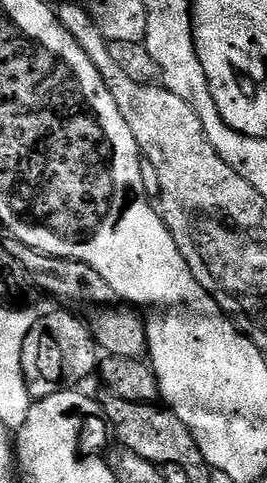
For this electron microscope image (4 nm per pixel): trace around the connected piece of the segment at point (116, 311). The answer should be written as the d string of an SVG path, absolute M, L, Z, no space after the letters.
M60 257L39 259L35 265L35 285L59 304L56 306L74 313L86 325L90 340L95 340L104 349L104 354L136 359L144 356L147 346L144 322L140 318L138 321L133 314L136 312L120 304L110 287L85 263L66 261Z

